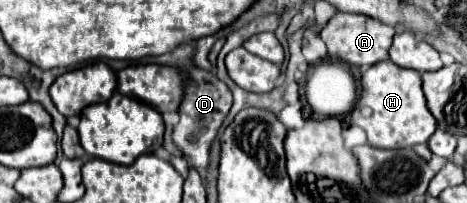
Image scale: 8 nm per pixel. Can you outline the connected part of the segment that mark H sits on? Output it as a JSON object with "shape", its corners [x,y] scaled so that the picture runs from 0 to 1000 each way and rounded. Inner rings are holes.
{"shape":[[[814,300],[775,360],[775,468],[749,557],[754,606],[775,626],[788,704],[814,734],[865,734],[912,704],[934,645],[934,586],[912,527],[899,360],[861,340],[839,300]]]}

